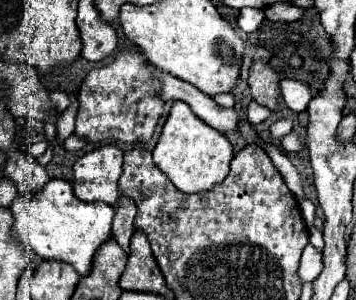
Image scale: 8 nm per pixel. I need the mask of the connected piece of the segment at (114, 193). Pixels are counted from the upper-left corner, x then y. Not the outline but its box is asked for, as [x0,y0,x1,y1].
[73,144,123,204]

